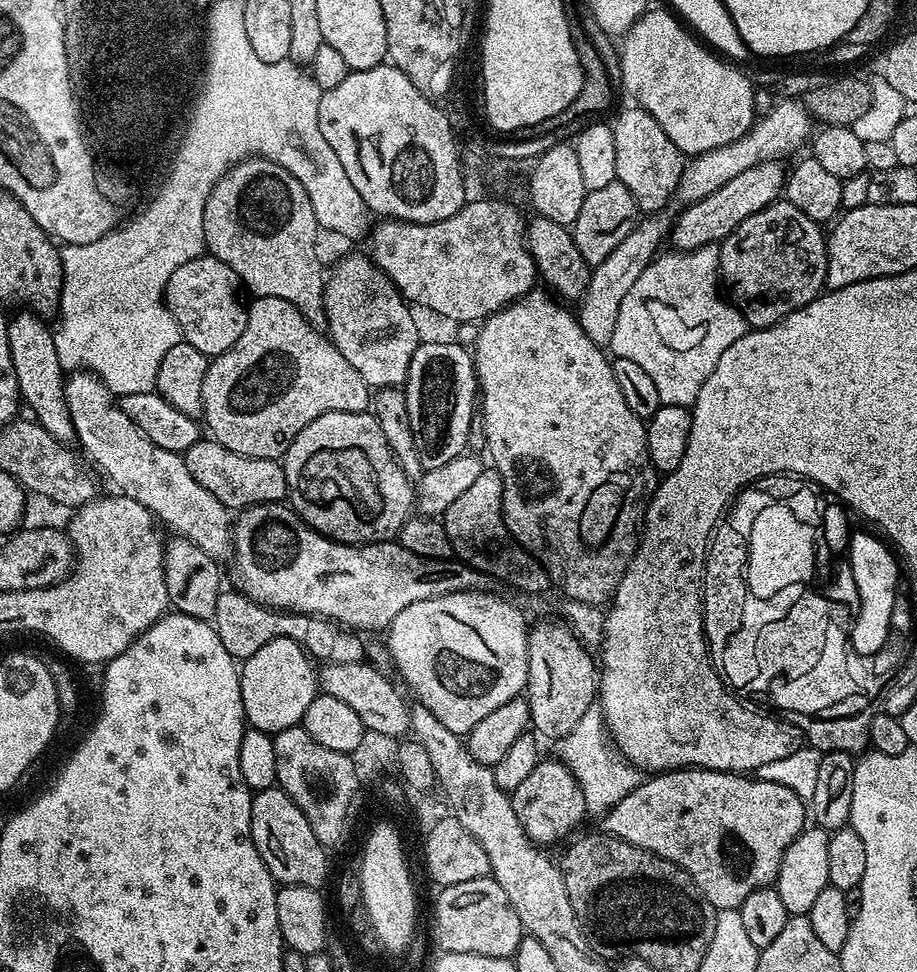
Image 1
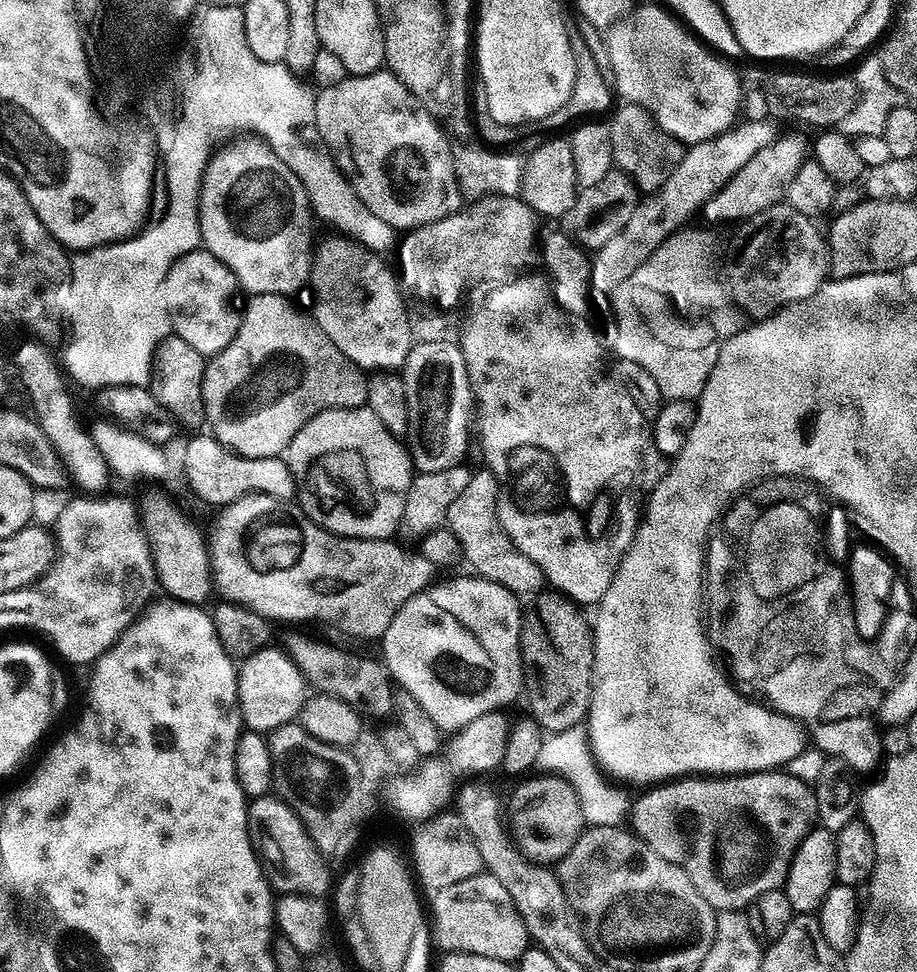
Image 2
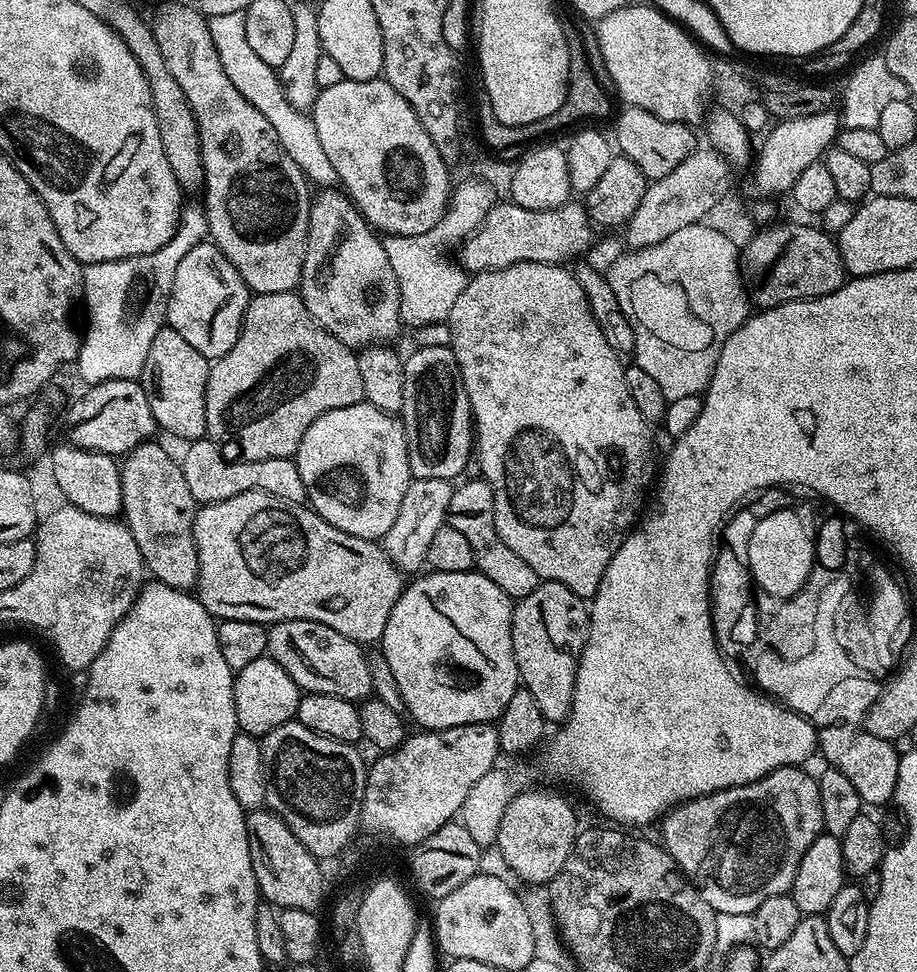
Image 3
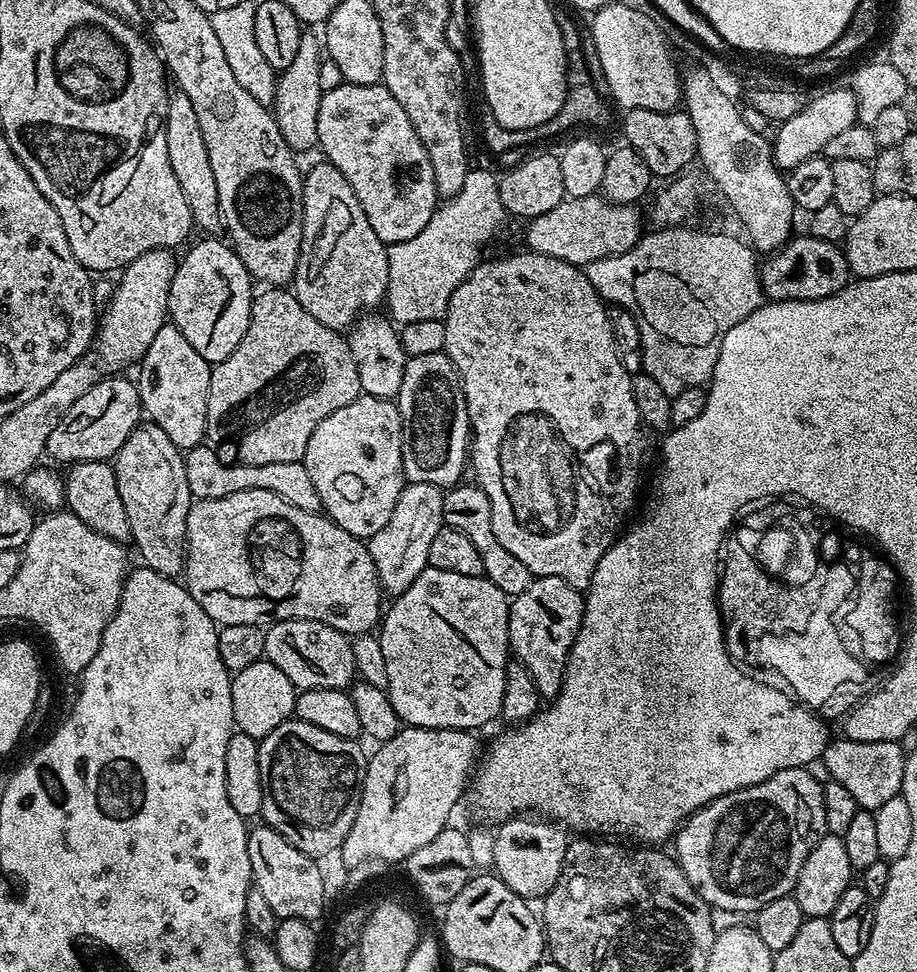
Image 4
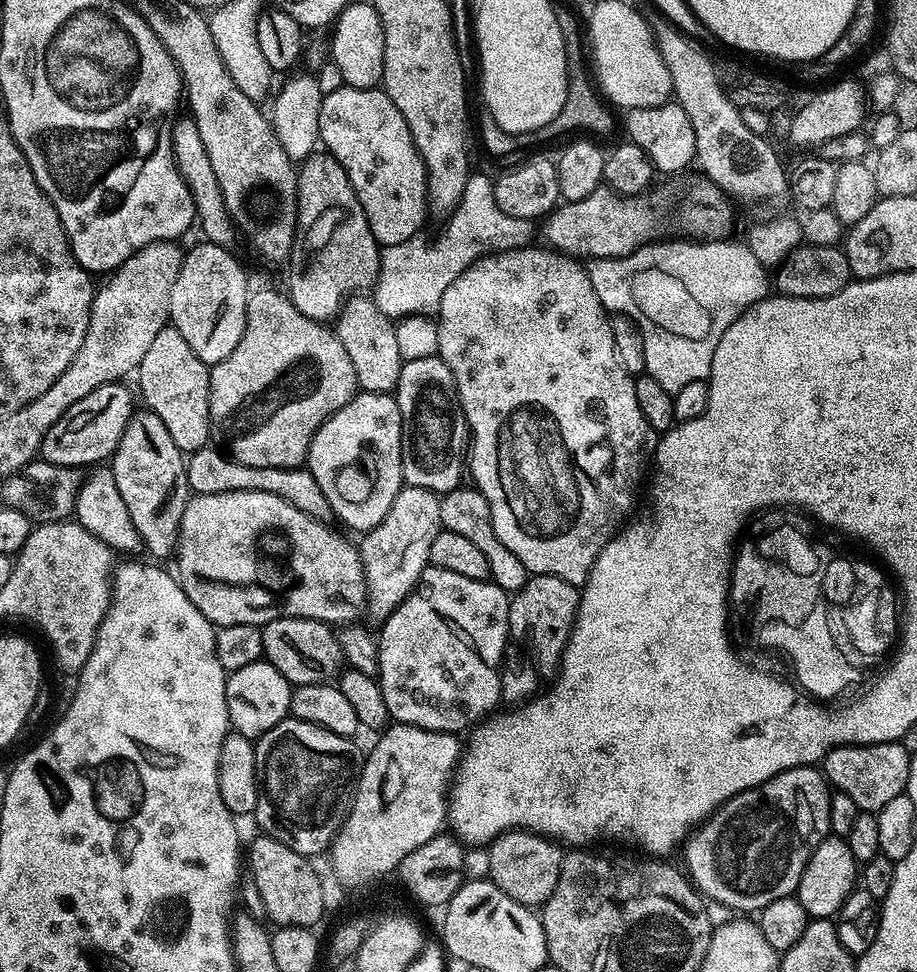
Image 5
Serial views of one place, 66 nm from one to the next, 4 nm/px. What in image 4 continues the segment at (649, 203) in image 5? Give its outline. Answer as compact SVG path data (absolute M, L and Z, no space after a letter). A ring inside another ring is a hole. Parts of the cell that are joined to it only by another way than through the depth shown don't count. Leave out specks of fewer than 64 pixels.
M603 195L594 196L570 196L554 210L546 210L546 214L535 216L527 221L528 244L527 247L534 252L541 252L554 258L562 258L562 262L570 262L577 266L586 266L595 260L601 260L607 256L617 256L626 250L630 250L639 242L642 235L640 229L639 207L630 204L614 204L605 200Z

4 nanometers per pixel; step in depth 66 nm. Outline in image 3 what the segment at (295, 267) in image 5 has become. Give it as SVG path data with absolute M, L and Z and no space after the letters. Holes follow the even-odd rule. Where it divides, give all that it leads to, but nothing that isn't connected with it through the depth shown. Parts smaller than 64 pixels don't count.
M324 190L313 199L310 210L310 226L306 254L302 262L302 274L298 291L304 299L306 310L338 342L353 350L363 350L373 346L388 346L402 329L400 318L400 291L398 278L394 278L394 266L386 258L383 239L374 231L371 224L360 215L356 205L343 191Z

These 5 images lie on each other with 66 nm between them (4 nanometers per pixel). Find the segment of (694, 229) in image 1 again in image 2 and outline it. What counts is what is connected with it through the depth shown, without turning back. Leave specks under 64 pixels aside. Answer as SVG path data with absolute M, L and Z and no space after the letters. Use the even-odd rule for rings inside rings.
M792 132L789 136L777 135L771 144L762 146L718 194L714 194L704 203L702 216L708 220L740 220L747 222L758 213L764 212L770 206L781 203L788 195L790 178L798 174L798 170L810 156L810 140L798 133Z

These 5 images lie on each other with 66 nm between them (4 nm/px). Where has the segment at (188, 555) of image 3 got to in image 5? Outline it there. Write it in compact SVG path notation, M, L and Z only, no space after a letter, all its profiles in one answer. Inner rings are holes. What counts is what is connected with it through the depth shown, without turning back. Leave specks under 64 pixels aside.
M147 410L133 411L132 416L126 422L126 428L122 430L122 438L118 442L116 451L110 457L110 467L114 474L114 486L118 486L118 494L122 494L122 502L126 502L126 510L130 510L130 522L134 522L134 528L138 530L141 545L152 556L168 556L171 557L176 551L176 540L180 536L180 523L182 522L182 514L186 510L190 499L190 489L188 487L188 479L186 478L186 456L181 452L178 446L174 446L174 438L170 438L170 433L166 431L166 426L162 423L162 418L158 418L158 414Z

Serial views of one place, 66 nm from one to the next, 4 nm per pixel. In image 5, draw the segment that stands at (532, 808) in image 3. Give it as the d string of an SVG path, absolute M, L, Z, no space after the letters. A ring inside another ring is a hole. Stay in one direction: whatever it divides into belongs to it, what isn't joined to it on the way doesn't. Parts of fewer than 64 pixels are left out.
M513 830L496 837L487 851L490 860L487 879L493 880L498 890L510 894L514 902L536 910L548 901L550 894L554 894L560 864L564 861L564 852L559 843L546 836L537 836L535 832Z

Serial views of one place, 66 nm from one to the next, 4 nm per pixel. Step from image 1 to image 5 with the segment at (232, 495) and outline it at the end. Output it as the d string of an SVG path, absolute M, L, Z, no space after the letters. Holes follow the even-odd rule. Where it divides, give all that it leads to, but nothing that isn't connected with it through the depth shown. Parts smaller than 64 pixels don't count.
M215 447L200 448L187 457L186 478L189 489L195 495L222 494L223 492L265 492L290 502L290 506L298 506L298 510L302 510L308 516L313 516L315 520L327 521L333 515L332 508L326 502L326 494L322 494L318 482L314 482L307 467L263 468L262 466L246 466L233 460L219 447L216 447L217 449Z

